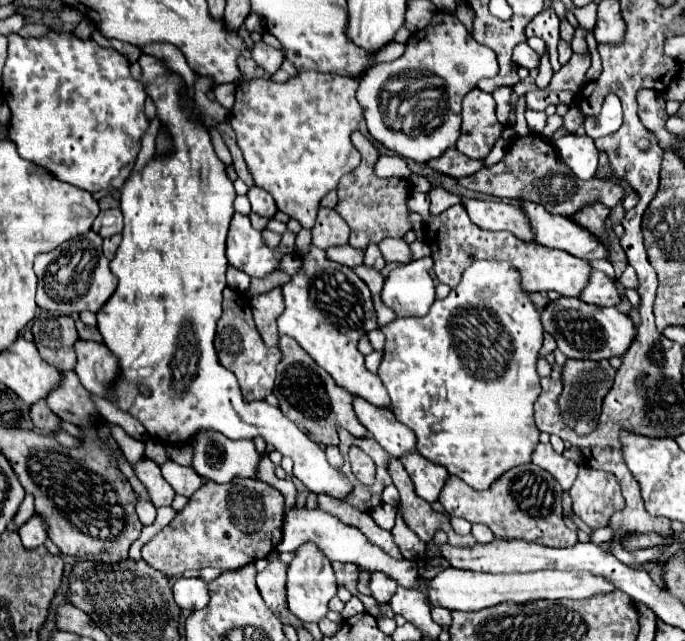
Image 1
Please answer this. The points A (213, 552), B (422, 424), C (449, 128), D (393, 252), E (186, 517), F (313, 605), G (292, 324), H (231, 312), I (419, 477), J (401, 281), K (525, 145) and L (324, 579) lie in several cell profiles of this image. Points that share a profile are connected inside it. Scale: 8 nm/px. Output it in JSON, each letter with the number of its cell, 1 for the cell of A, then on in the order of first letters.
{"A":1,"B":2,"C":3,"D":4,"E":1,"F":5,"G":6,"H":7,"I":8,"J":9,"K":10,"L":5}

